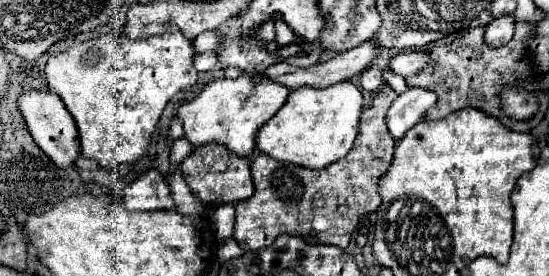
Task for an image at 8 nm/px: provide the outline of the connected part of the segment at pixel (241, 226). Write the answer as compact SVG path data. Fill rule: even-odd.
M383 84L379 88L377 96L373 98L373 104L367 110L363 110L363 114L361 114L359 134L355 138L355 146L351 148L351 158L347 156L339 162L333 162L331 166L327 166L323 170L307 170L303 166L279 162L267 154L259 154L257 158L253 158L251 176L253 176L255 192L251 198L235 204L237 220L235 220L233 238L237 240L237 244L243 250L259 250L259 248L271 246L279 234L289 234L289 236L303 236L303 238L319 238L321 244L331 244L331 246L339 246L341 250L345 250L353 238L353 232L359 226L361 214L375 212L381 202L381 196L377 190L377 180L381 178L383 170L387 170L387 166L393 158L393 146L395 146L395 140L391 138L391 134L387 130L385 116L395 98L397 98L397 92L389 84ZM319 218L325 218L327 222L319 224Z

